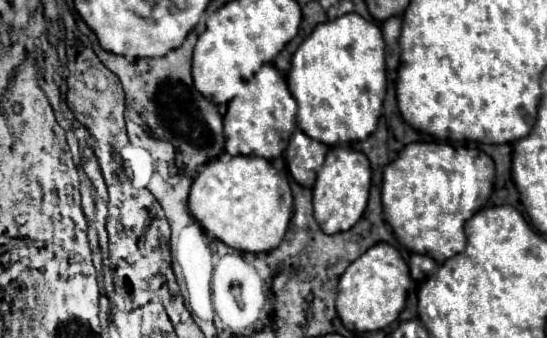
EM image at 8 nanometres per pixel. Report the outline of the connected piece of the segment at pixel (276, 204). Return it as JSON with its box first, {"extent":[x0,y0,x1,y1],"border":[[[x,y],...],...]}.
{"extent":[190,152,292,252],"border":[[[224,152],[198,172],[190,198],[190,212],[202,228],[242,252],[268,252],[280,246],[290,216],[292,192],[288,178],[278,172],[266,158],[260,156],[231,156]]]}

